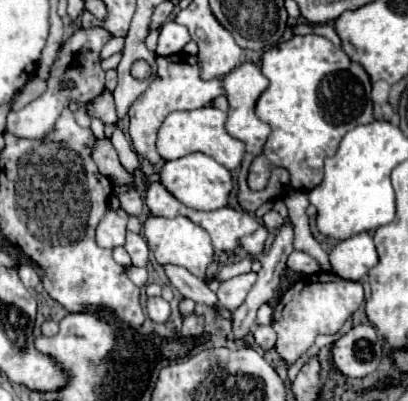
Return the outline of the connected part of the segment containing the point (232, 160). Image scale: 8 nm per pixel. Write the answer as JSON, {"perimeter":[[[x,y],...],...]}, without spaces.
{"perimeter":[[[203,106],[189,112],[171,112],[159,128],[157,152],[161,154],[163,160],[175,160],[191,152],[203,152],[213,160],[217,160],[219,164],[223,164],[227,170],[235,170],[243,160],[245,148],[243,148],[243,142],[233,140],[225,132],[225,118],[227,118],[225,112],[221,112],[215,106]]]}

